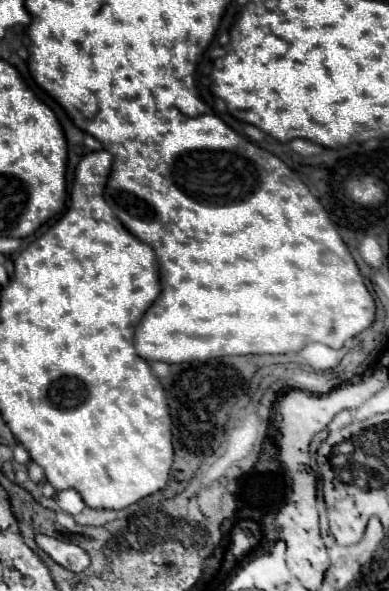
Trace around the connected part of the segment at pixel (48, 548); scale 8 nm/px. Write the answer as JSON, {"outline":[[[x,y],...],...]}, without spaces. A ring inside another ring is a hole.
{"outline":[[[35,535],[35,543],[57,565],[61,565],[61,567],[65,567],[65,569],[69,569],[73,573],[79,573],[89,565],[89,555],[81,547],[77,547],[73,543],[65,543],[65,541],[47,537],[47,535]]]}

